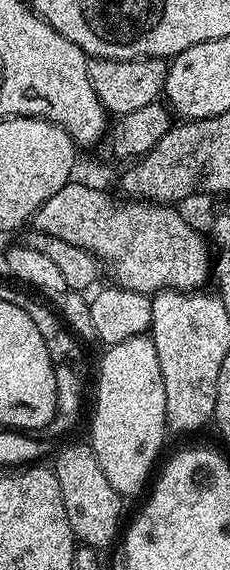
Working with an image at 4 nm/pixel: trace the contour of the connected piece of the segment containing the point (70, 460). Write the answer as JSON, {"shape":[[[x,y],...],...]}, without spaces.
{"shape":[[[88,444],[69,445],[58,455],[57,462],[52,462],[51,468],[53,474],[59,479],[59,491],[63,491],[63,507],[67,511],[67,523],[71,523],[74,538],[80,544],[104,551],[116,537],[118,540],[122,532],[121,504],[123,504],[123,498],[115,491],[115,487],[111,487],[111,483],[107,483],[107,475],[103,475],[103,467],[99,467],[99,459],[93,453],[92,448]]]}

